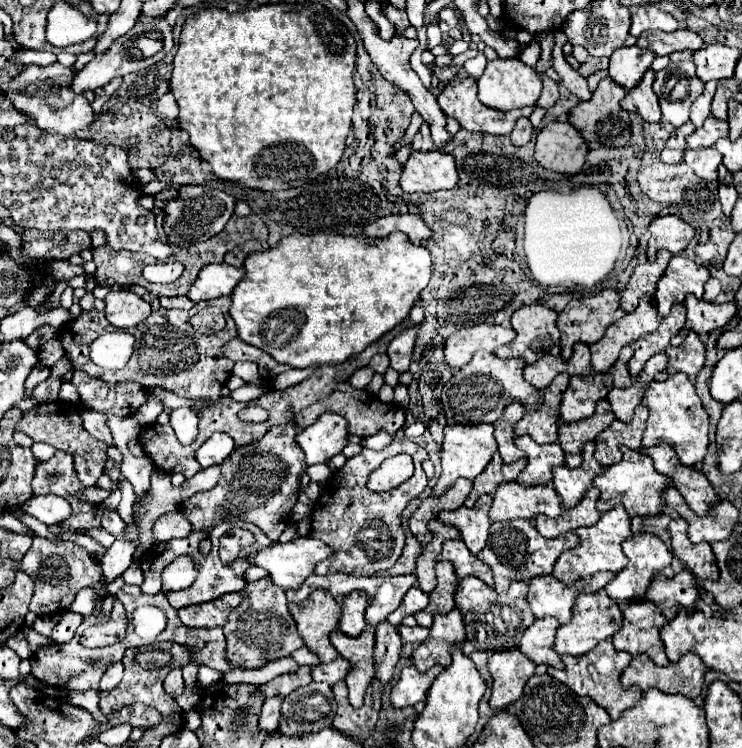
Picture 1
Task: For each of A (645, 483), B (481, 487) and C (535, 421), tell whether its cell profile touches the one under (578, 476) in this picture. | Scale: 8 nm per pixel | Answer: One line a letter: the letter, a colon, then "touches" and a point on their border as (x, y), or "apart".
A: touches (597, 475)
B: apart
C: apart

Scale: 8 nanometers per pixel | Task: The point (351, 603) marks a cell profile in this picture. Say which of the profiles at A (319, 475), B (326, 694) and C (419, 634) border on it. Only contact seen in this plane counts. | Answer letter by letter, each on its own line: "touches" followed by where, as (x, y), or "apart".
A: apart
B: apart
C: apart

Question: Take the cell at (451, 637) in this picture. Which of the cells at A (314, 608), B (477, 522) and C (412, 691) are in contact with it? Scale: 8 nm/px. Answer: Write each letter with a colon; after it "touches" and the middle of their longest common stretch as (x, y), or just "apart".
A: apart
B: apart
C: touches (429, 668)

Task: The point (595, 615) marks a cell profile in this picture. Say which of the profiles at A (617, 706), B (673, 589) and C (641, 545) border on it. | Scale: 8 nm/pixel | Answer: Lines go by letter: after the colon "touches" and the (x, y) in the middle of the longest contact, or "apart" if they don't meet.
A: touches (586, 651)
B: apart
C: touches (612, 597)

